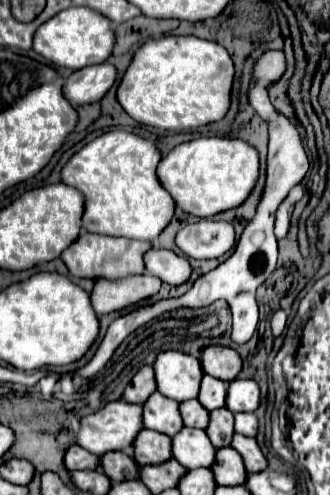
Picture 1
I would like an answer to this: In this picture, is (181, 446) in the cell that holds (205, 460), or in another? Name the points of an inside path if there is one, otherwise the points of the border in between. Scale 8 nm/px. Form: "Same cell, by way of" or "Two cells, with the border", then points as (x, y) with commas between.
Same cell, by way of (191, 458)

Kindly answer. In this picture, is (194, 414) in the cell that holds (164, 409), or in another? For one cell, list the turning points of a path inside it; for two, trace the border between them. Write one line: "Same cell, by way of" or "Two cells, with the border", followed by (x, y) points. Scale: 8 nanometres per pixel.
Two cells, with the border (179, 402), (180, 417), (182, 418), (184, 427)

